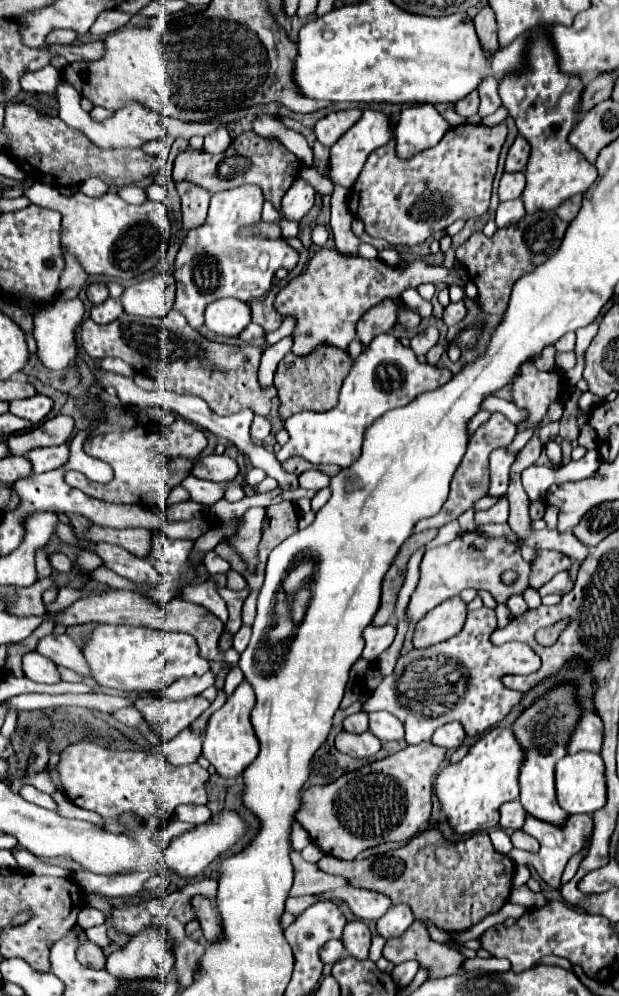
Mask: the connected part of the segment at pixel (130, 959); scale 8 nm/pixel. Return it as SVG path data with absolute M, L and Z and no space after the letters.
M148 928L106 960L106 970L118 980L166 980L172 970L172 942L164 932Z

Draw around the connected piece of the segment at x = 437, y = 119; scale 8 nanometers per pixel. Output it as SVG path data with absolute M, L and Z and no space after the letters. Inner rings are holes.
M432 104L410 106L400 112L400 122L396 128L396 152L400 158L412 158L414 154L438 144L448 130L448 122Z

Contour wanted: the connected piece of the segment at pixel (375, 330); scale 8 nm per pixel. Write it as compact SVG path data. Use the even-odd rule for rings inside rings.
M382 300L380 304L372 306L360 320L358 320L358 340L362 346L368 346L378 334L390 332L396 324L398 306L392 300Z

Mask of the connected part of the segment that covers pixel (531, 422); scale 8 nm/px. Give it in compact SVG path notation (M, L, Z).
M524 364L512 384L512 396L516 406L524 408L530 412L530 418L526 424L518 428L518 432L536 426L548 406L560 396L565 388L563 375L556 370L555 372L540 372L532 364Z

